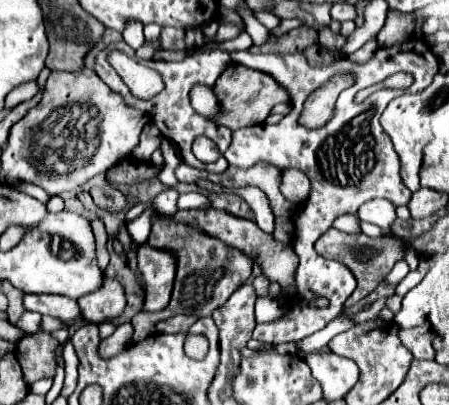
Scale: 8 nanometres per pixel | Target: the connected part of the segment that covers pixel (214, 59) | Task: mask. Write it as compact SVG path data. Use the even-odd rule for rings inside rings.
M123 40L109 44L105 50L101 50L101 52L97 54L97 60L95 60L95 62L97 62L97 64L95 64L97 76L99 76L111 90L119 92L131 108L139 108L139 110L147 112L149 118L151 118L151 122L161 130L161 134L163 134L167 140L171 140L173 144L179 146L183 162L187 162L187 164L193 166L193 168L207 170L207 172L225 172L227 166L229 166L229 162L225 160L223 154L227 152L227 148L229 148L229 144L231 144L231 134L233 134L233 132L231 132L227 126L219 126L219 124L215 124L213 120L209 120L209 118L197 114L197 112L193 110L191 102L189 102L189 92L191 92L191 88L193 88L195 84L199 84L199 82L201 82L201 84L207 84L207 86L213 86L215 80L221 76L221 72L231 64L229 52L225 52L225 50L203 50L203 48L201 48L201 50L193 52L191 56L187 56L187 58L181 60L181 62L163 62L163 60L147 60L147 62L143 62L145 66L157 70L157 72L163 76L163 80L165 80L165 90L163 90L161 94L157 94L155 98L151 98L151 100L137 100L137 98L129 92L129 88L125 86L125 82L119 78L119 74L117 74L117 72L111 68L111 64L107 62L107 54L109 54L111 48L119 48L119 50L123 50L123 52L129 50L131 56L133 56L133 50L131 50ZM199 134L205 134L205 136L209 136L211 140L215 140L215 144L217 144L219 150L221 150L221 160L219 160L219 162L205 164L205 162L199 162L199 160L193 156L191 146L193 146L193 140L195 140Z

